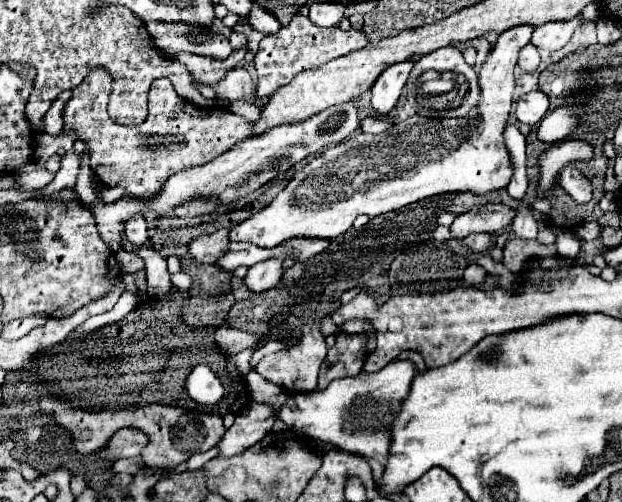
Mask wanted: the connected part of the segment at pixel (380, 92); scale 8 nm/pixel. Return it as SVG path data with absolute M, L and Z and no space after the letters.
M403 61L397 65L387 67L375 81L375 85L371 87L371 105L375 109L377 115L389 115L391 109L397 105L399 97L401 97L401 89L409 77L413 63L411 61Z

